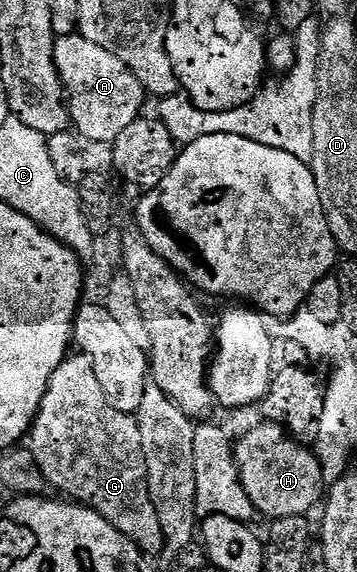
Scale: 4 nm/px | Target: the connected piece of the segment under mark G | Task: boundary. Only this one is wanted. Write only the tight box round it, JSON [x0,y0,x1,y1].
[29,356,163,554]

